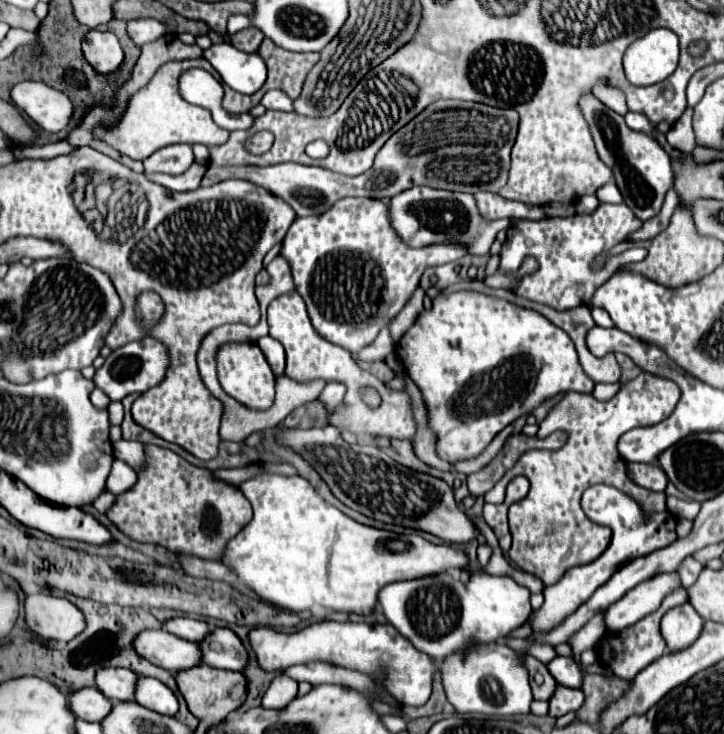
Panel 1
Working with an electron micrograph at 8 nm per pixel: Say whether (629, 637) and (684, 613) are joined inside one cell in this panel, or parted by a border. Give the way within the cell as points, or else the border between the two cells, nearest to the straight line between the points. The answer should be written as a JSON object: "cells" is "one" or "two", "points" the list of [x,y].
{"cells":"two","points":[[668,651],[665,639],[660,631],[661,620],[671,608],[676,608],[679,604],[685,604],[685,602],[689,601]]}

